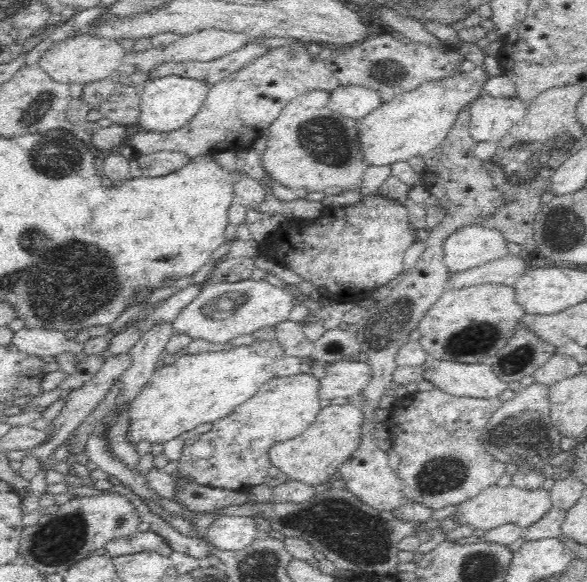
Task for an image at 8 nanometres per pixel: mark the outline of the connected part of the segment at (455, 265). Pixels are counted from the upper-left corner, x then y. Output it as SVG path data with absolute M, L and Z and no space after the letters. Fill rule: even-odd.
M478 224L465 225L454 230L443 241L443 262L451 272L466 271L486 265L489 261L494 261L509 254L506 244L509 241L497 229L488 229Z

